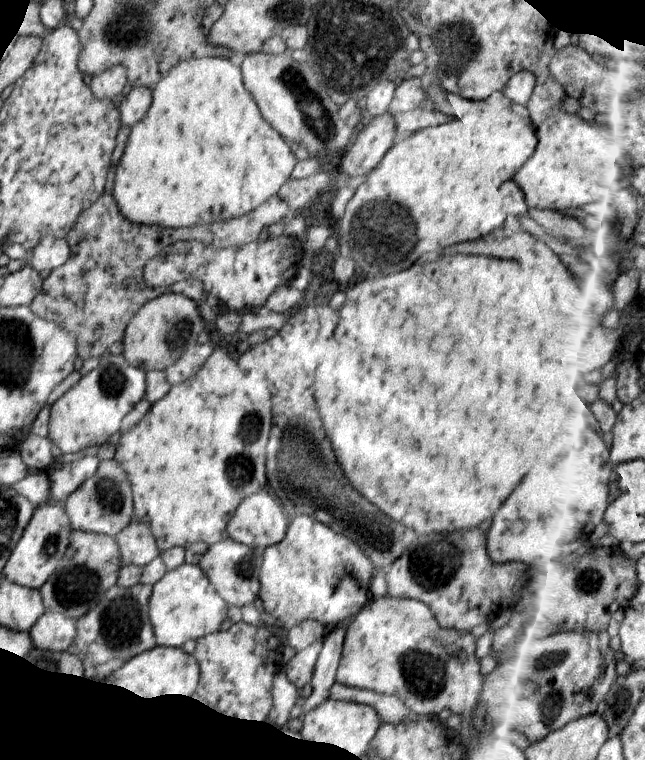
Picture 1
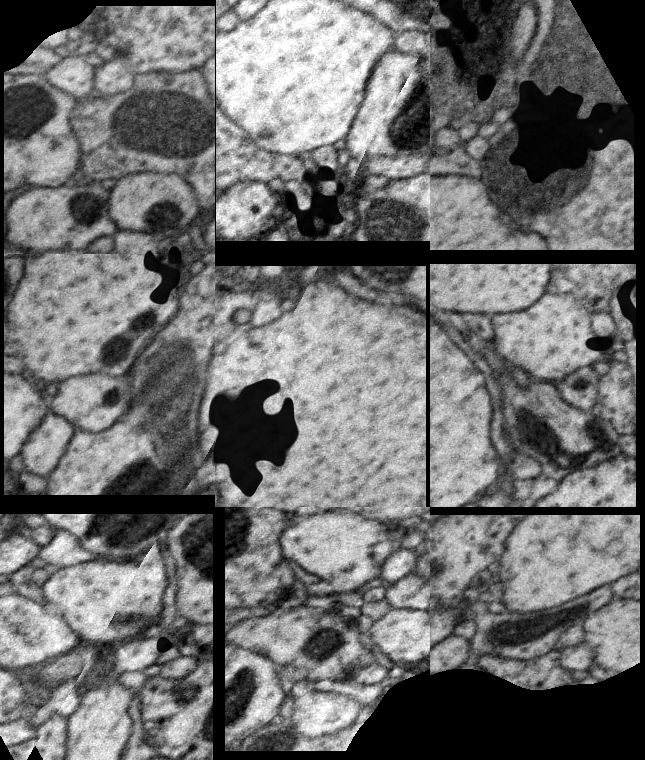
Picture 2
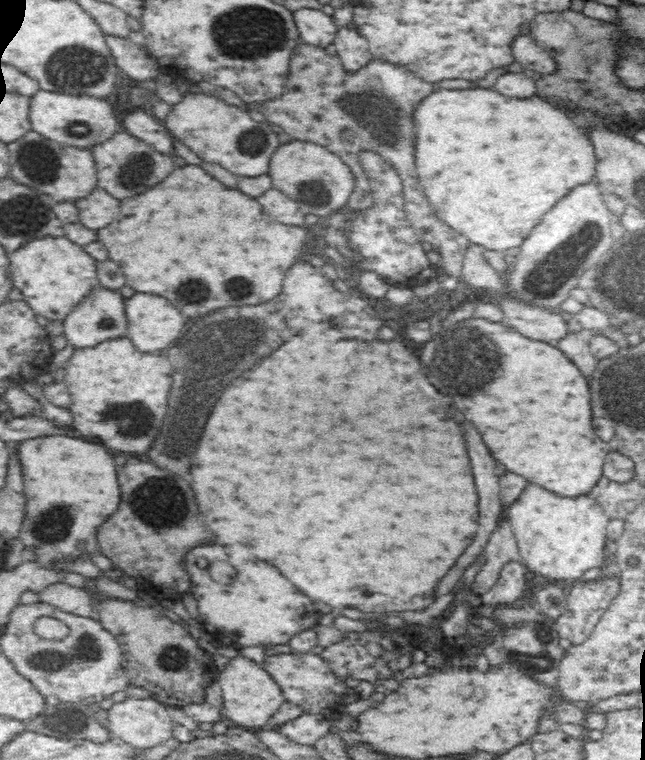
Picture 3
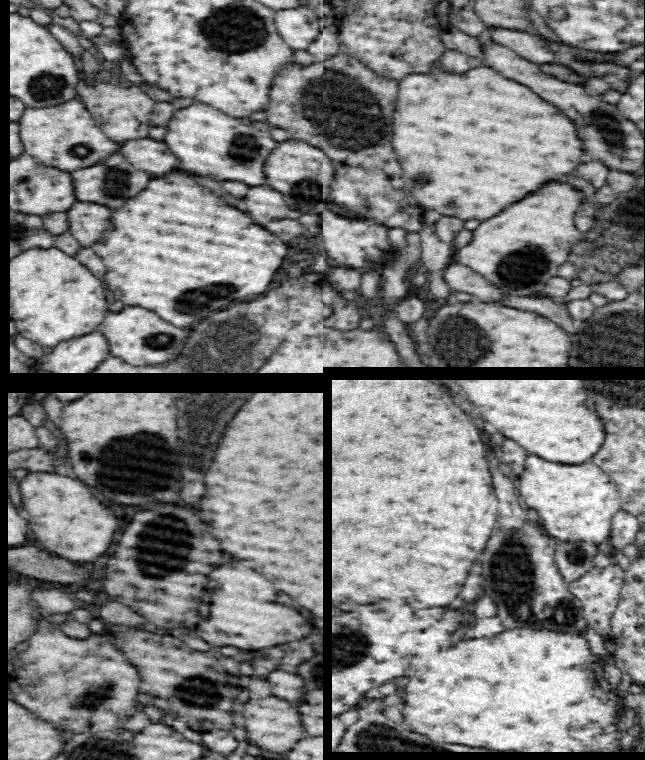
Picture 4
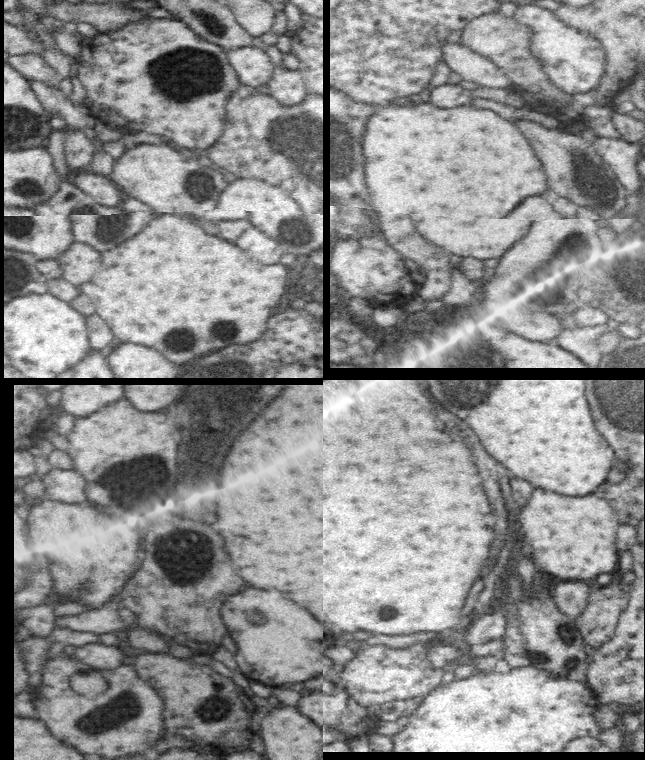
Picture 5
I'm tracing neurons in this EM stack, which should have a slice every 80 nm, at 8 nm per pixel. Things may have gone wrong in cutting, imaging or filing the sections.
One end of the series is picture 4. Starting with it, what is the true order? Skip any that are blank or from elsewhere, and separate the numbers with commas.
4, 2, 5, 3, 1

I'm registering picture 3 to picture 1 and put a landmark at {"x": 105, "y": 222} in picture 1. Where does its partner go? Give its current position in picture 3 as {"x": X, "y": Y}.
{"x": 399, "y": 91}

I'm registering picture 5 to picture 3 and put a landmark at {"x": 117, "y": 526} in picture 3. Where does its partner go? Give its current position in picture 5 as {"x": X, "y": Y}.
{"x": 147, "y": 580}

